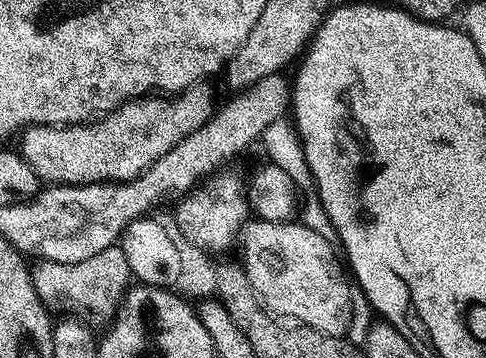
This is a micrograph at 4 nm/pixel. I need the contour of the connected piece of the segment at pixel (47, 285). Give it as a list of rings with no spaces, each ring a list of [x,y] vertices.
[[[119,245],[98,252],[98,256],[90,256],[90,260],[78,260],[78,264],[58,264],[40,260],[35,265],[30,270],[32,284],[44,305],[57,315],[60,313],[60,316],[71,316],[81,322],[97,324],[96,322],[102,321],[103,318],[115,319],[117,309],[130,289],[126,256]]]

